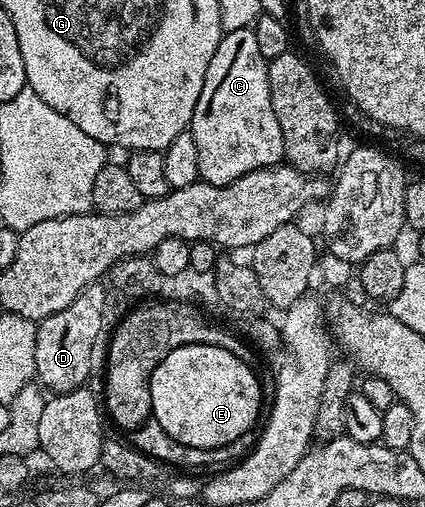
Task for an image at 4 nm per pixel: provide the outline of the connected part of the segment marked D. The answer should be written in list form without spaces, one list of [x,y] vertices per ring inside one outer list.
[[[102,283],[90,284],[65,310],[46,316],[38,321],[35,339],[35,376],[38,383],[48,393],[72,392],[84,387],[91,376],[91,367],[95,364],[95,347],[104,335],[101,330],[105,294],[107,288]]]

